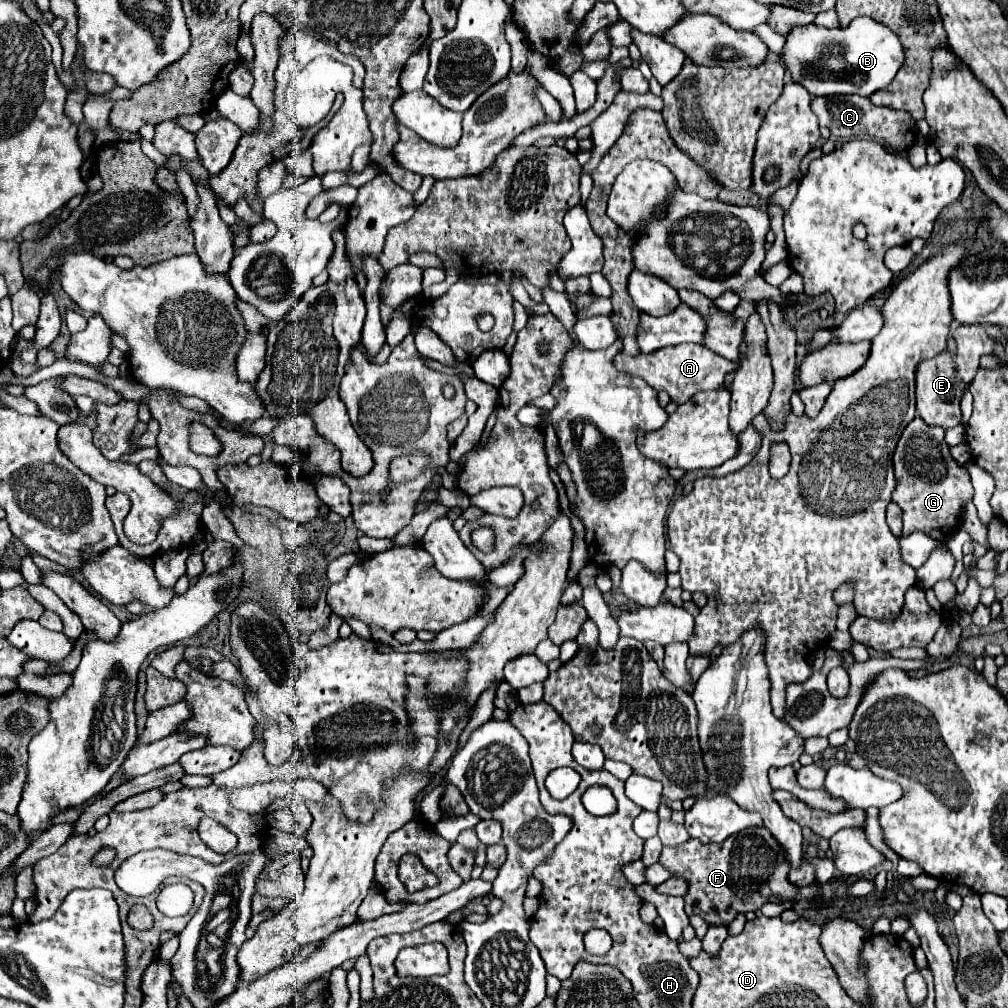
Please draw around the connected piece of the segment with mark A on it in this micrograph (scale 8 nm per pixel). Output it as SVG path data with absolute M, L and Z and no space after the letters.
M680 344L680 346L668 346L654 350L650 354L638 354L638 356L624 356L618 354L614 358L614 364L618 370L628 372L630 376L638 376L644 382L648 382L654 390L666 390L670 398L678 404L686 402L692 394L698 390L716 390L724 386L724 374L730 370L736 370L738 364L730 362L722 356L716 356L712 350L708 350L702 344Z

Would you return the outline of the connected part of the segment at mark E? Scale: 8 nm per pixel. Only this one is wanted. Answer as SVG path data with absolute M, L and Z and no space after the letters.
M960 324L954 330L954 338L958 344L958 354L954 360L950 358L948 352L942 352L936 360L920 362L920 368L916 370L916 410L926 424L940 426L944 430L960 424L962 390L970 384L972 376L978 372L980 356L994 352L994 342L986 334L982 324Z

